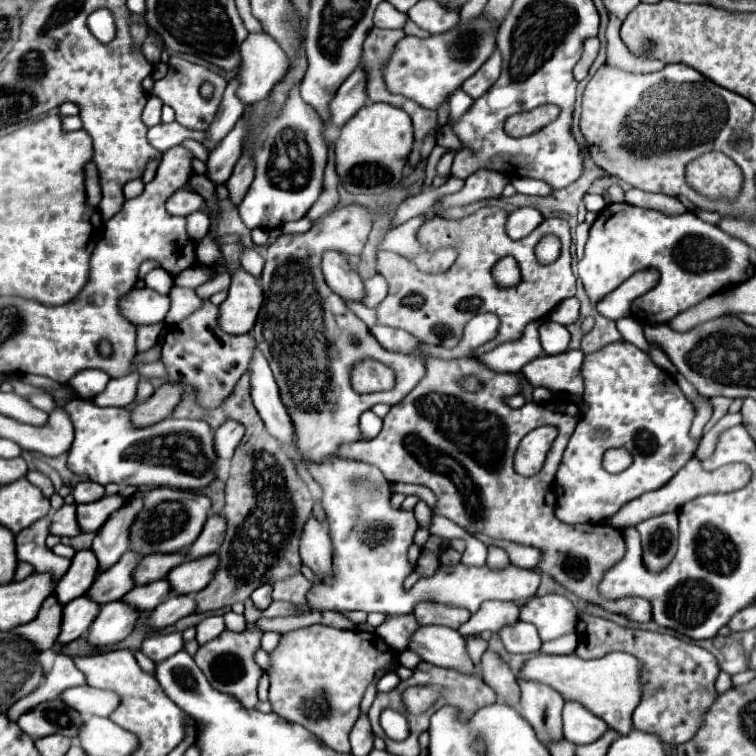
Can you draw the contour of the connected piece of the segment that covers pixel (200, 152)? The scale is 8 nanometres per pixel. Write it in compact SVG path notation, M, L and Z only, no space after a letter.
M184 140L182 146L186 146L186 148L188 148L196 158L200 158L202 162L208 160L208 152L206 152L206 148L204 148L200 142L196 142L196 140Z

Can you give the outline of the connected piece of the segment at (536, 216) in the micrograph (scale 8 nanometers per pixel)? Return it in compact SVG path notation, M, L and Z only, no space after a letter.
M516 208L514 212L508 214L506 234L512 240L520 240L520 238L528 236L538 226L538 222L542 222L542 220L544 220L542 214L534 208Z

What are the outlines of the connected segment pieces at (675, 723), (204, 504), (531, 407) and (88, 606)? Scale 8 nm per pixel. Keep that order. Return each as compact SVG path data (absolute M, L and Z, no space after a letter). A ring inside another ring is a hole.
M580 614L578 616L578 648L576 656L596 658L606 656L606 652L628 652L640 662L640 684L642 684L642 700L634 710L632 722L634 728L658 734L668 744L688 742L698 726L700 714L708 710L708 706L718 696L714 690L714 680L720 672L716 658L700 648L694 642L684 642L670 634L658 634L638 628L620 628L610 620Z
M152 488L146 492L144 508L130 526L130 550L140 558L148 554L176 554L184 552L194 538L198 538L206 518L210 514L210 500L190 490L176 488Z
M438 358L428 360L428 372L422 382L384 416L382 432L370 442L342 444L338 456L380 468L384 478L392 484L408 482L428 486L436 494L434 514L456 522L470 534L484 534L492 540L510 540L538 548L542 552L538 572L552 576L586 602L598 604L608 612L622 612L622 616L632 622L648 622L652 618L650 602L644 598L610 602L596 592L602 572L624 554L622 530L602 522L564 524L554 514L556 496L552 484L568 438L578 424L578 406L574 406L572 400L554 397L546 404L524 404L524 408L514 410L502 402L504 396L520 392L514 374L498 374L466 358L450 362ZM468 376L480 380L476 392L466 392L460 386L460 380ZM544 424L558 426L560 434L556 446L552 446L552 454L548 454L540 474L518 476L514 470L516 448L530 430Z
M78 596L72 602L68 602L64 606L58 644L64 646L64 644L80 638L88 630L88 626L94 622L98 612L100 612L98 604L92 602L88 596Z

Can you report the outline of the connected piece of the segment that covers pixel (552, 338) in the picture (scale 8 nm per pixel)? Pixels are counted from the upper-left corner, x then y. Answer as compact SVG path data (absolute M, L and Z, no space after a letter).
M544 320L538 332L540 332L540 344L544 348L544 354L562 354L568 348L570 334L562 324Z

